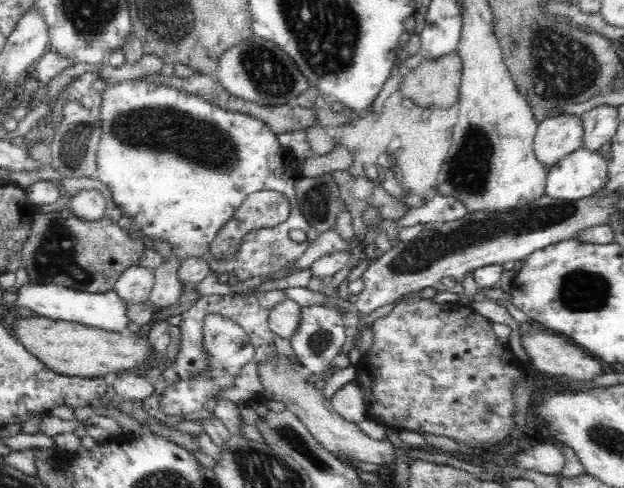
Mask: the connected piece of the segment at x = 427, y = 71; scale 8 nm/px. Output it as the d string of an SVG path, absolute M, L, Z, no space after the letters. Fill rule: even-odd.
M458 52L423 61L403 76L399 90L423 110L448 108L459 100L461 68Z

